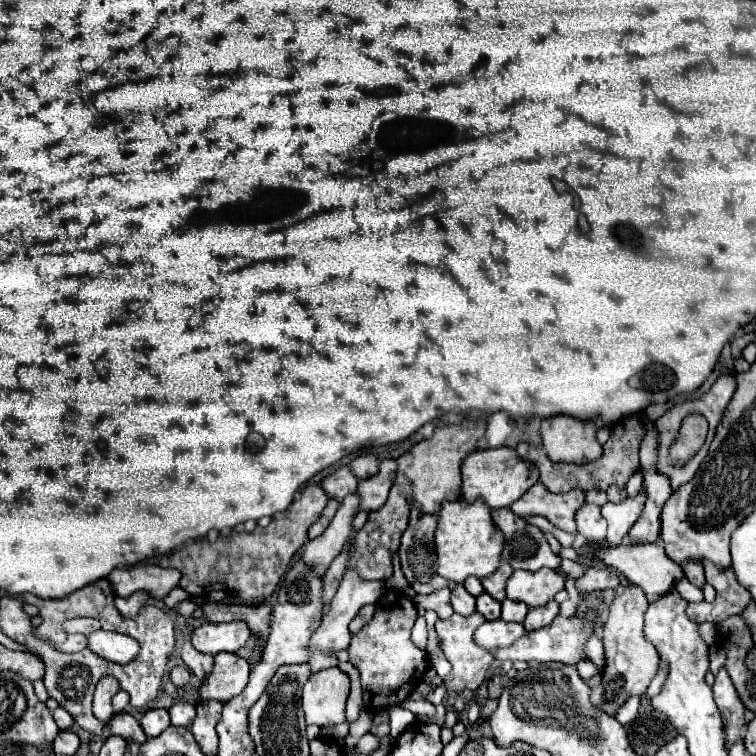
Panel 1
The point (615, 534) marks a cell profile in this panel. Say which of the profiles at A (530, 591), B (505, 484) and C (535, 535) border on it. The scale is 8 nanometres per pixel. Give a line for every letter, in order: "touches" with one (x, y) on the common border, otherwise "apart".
A: apart
B: apart
C: apart

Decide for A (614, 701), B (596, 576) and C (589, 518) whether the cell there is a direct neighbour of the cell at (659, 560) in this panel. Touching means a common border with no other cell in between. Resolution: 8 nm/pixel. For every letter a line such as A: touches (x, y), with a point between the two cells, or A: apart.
A: touches (641, 590)
B: touches (612, 569)
C: touches (595, 544)

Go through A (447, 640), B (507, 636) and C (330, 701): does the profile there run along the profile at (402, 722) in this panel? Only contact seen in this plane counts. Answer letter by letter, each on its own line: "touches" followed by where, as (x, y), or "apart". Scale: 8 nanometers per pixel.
A: apart
B: apart
C: apart

